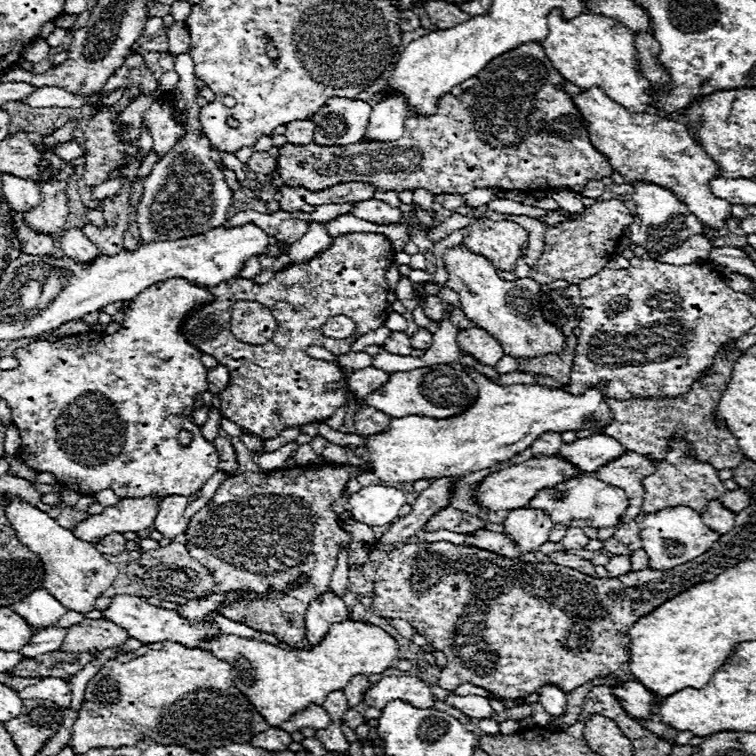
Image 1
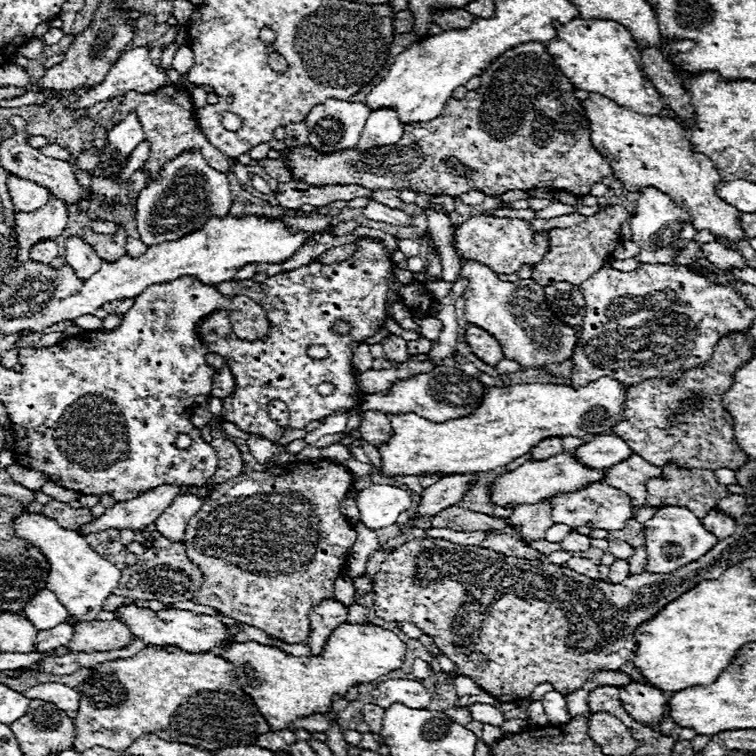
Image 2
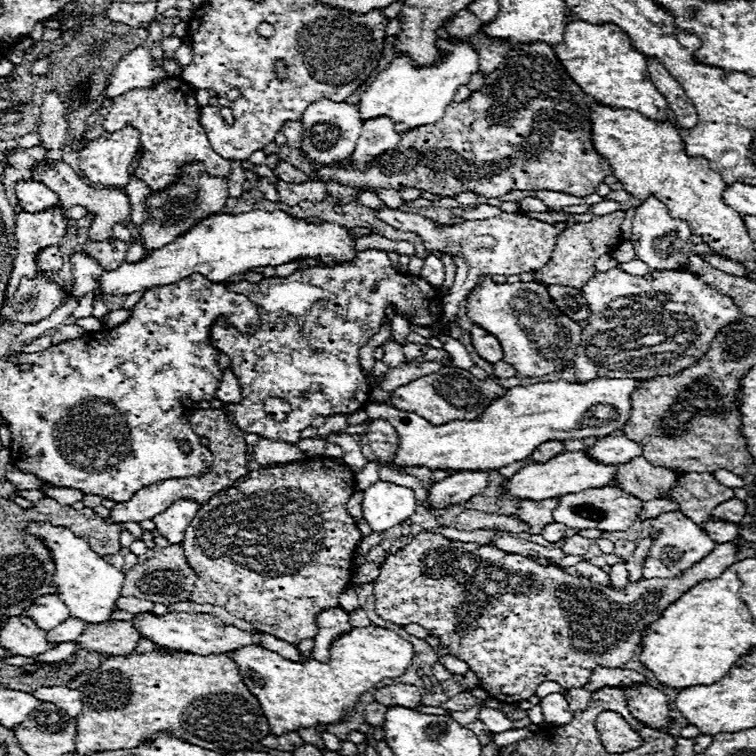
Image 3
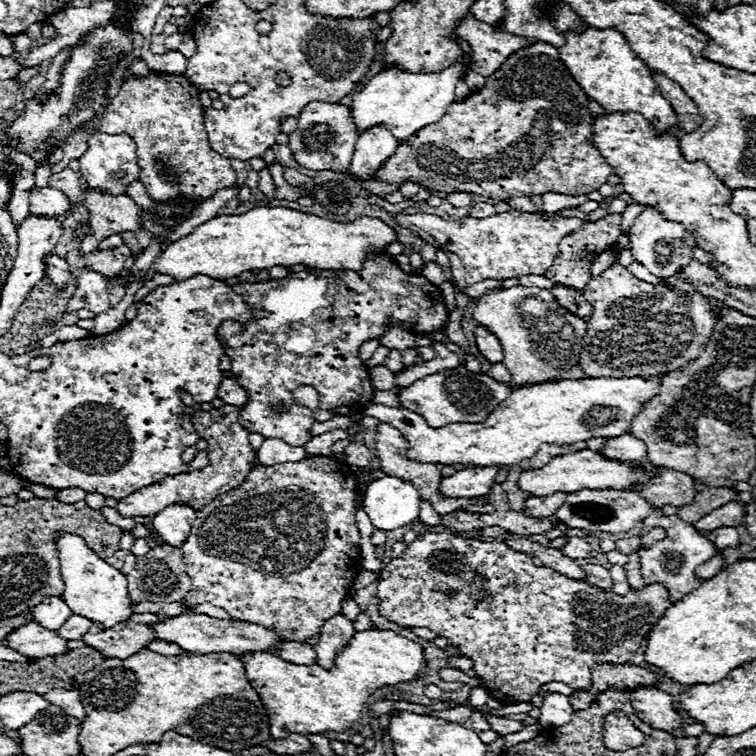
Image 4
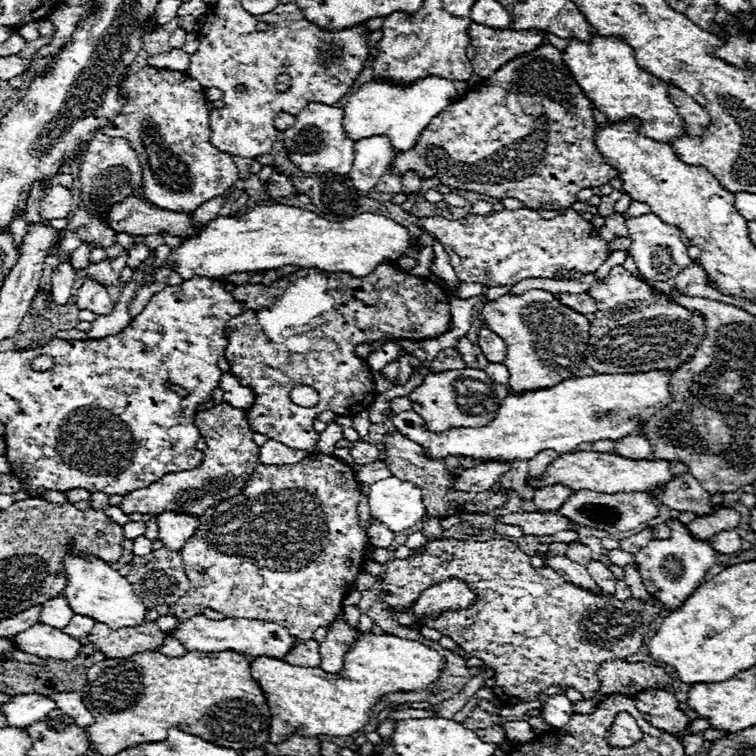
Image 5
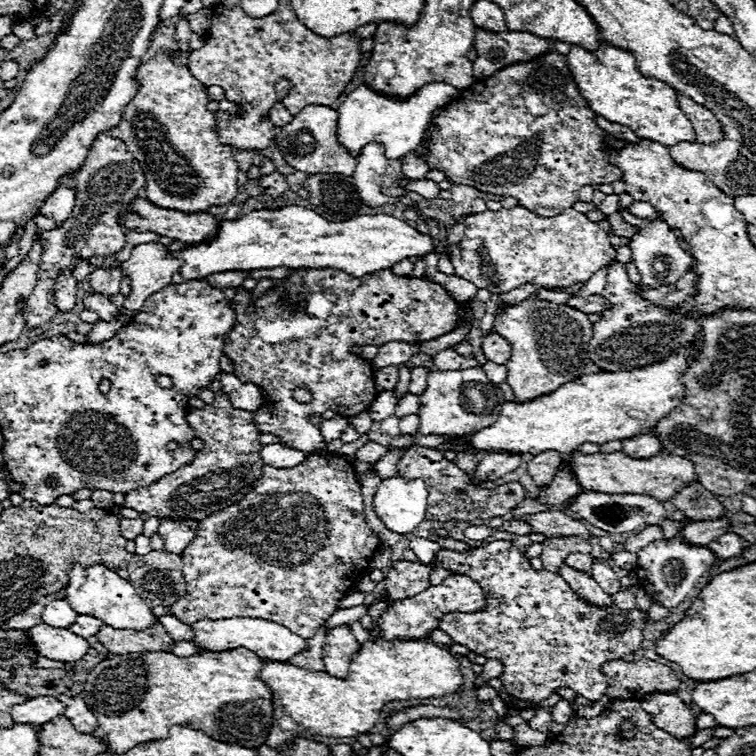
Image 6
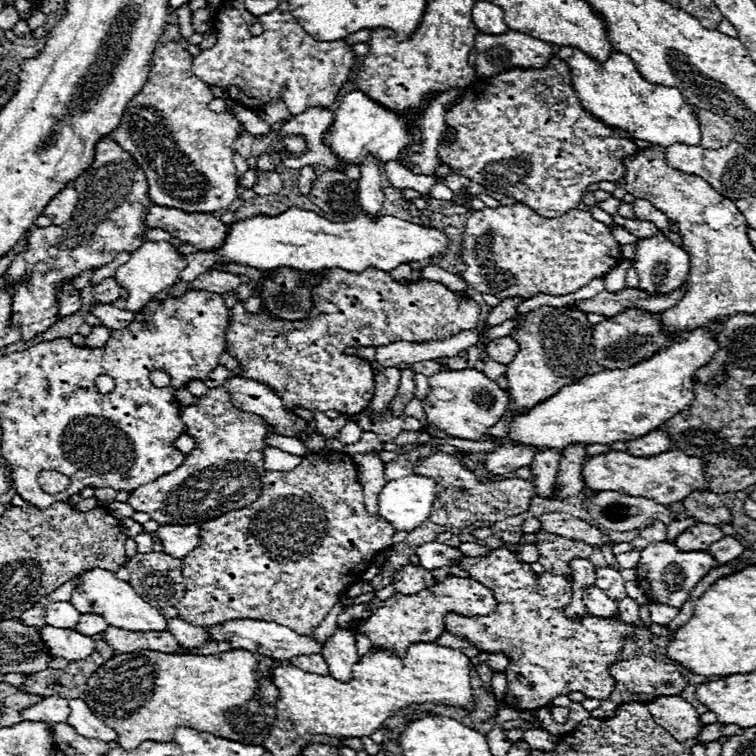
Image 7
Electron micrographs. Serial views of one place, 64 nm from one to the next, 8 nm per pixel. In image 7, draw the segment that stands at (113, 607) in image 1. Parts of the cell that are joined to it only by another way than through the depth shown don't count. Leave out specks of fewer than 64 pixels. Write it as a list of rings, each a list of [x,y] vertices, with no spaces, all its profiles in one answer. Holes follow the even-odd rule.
[[[248,618],[246,620],[228,620],[218,626],[204,626],[204,630],[208,632],[208,638],[212,642],[230,642],[232,648],[244,648],[250,652],[270,656],[274,660],[290,660],[292,656],[314,654],[314,652],[322,650],[322,646],[316,640],[312,640],[310,636],[296,634],[290,628],[284,628],[274,622],[264,622],[264,620],[248,620]]]

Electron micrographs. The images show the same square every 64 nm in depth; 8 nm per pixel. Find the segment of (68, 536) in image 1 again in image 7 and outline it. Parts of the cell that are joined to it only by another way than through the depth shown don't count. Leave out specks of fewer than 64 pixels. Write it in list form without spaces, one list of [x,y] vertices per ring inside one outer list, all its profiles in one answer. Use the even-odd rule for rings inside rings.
[[[94,568],[94,570],[86,570],[80,574],[80,584],[74,588],[70,604],[74,604],[74,608],[78,608],[78,612],[82,614],[98,614],[106,620],[106,624],[114,626],[114,628],[126,628],[126,630],[168,630],[166,618],[152,608],[148,602],[144,602],[134,588],[124,582],[118,580],[114,572],[110,570],[102,570],[102,568]]]

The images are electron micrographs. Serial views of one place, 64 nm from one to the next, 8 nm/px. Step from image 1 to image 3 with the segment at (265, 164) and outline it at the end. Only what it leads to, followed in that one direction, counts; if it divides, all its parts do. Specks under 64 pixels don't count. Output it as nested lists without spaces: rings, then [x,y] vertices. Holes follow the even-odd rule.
[[[278,162],[278,166],[274,168],[274,176],[278,178],[278,180],[286,180],[286,182],[308,182],[310,178],[304,174],[304,172],[300,172],[298,168],[294,168],[292,164],[288,164],[288,162]]]

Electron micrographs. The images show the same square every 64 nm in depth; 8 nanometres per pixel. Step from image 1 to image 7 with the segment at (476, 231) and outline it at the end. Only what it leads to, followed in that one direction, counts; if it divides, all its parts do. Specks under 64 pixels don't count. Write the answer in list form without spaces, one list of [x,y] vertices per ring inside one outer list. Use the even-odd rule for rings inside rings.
[[[516,202],[514,206],[482,208],[468,216],[456,270],[478,292],[494,294],[496,298],[518,294],[530,298],[538,292],[554,296],[576,292],[592,278],[606,276],[620,260],[620,244],[602,222],[592,218],[590,212],[570,210],[558,218],[542,218],[526,204]]]

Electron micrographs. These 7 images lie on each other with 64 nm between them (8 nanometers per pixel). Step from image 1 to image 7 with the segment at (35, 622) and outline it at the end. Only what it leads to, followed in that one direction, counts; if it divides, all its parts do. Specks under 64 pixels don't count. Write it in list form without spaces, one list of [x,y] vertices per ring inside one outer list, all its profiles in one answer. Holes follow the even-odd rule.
[[[50,602],[46,608],[46,624],[54,628],[74,628],[80,612],[70,602]]]

